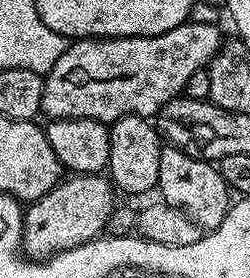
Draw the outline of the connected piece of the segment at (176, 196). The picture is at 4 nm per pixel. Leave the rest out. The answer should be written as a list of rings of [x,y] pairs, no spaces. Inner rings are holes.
[[[170,144],[164,145],[161,152],[161,172],[157,190],[158,193],[163,193],[160,194],[162,201],[186,212],[204,231],[214,230],[221,224],[221,220],[225,220],[227,209],[233,201],[233,192],[212,163],[189,156],[178,146]]]

